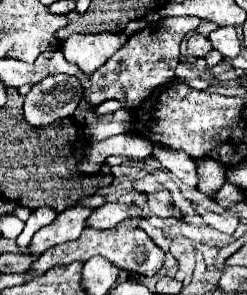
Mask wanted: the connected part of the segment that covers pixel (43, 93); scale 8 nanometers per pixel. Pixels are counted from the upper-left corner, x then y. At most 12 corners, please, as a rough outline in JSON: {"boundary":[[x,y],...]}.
{"boundary":[[50,75],[24,101],[32,127],[70,117],[82,85],[74,75]]}

